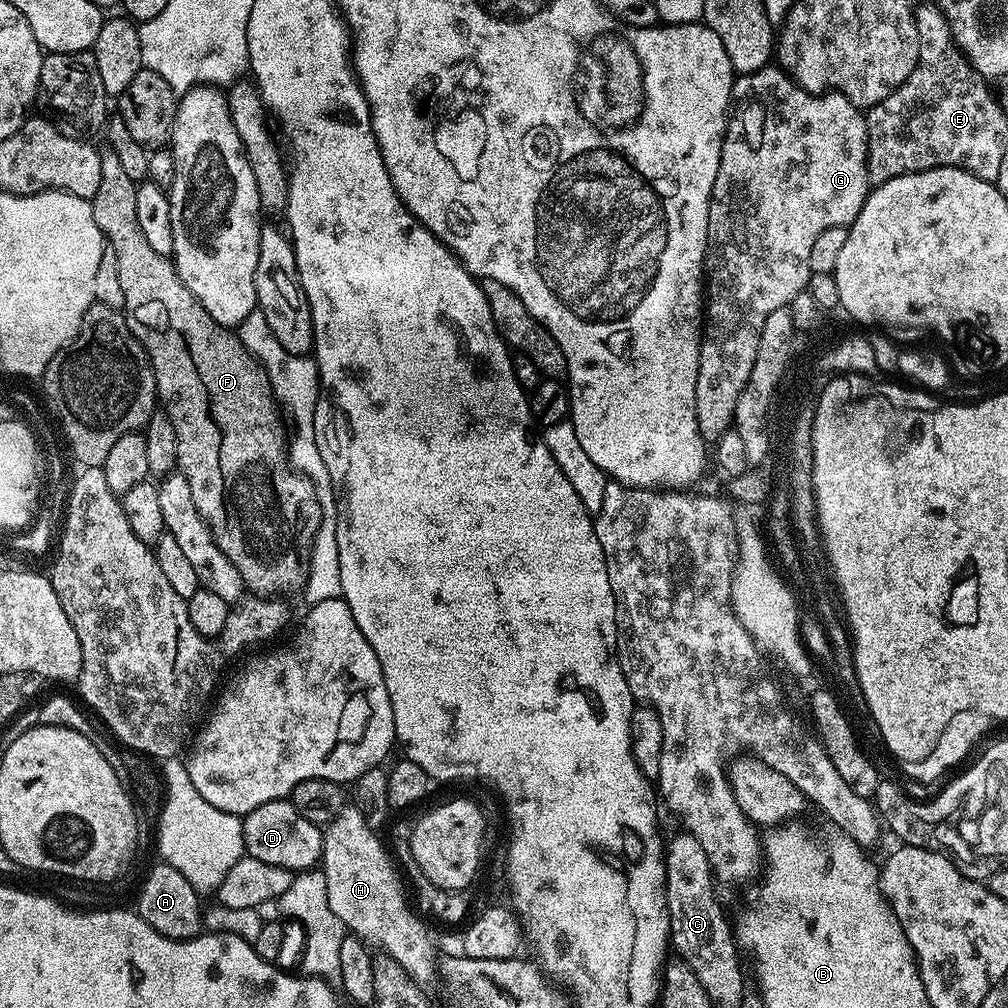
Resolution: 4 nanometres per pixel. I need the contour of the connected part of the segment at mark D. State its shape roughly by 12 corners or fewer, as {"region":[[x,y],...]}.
{"region":[[291,799],[243,817],[244,851],[293,874],[321,863],[324,837]]}

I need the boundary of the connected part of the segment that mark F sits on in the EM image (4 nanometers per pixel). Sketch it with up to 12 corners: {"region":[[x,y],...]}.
{"region":[[100,152],[118,258],[218,550],[253,597],[303,593],[324,509],[264,367],[138,224]]}

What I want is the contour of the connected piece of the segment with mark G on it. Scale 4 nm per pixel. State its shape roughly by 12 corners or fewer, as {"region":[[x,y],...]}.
{"region":[[735,77],[708,205],[700,436],[868,200],[868,121]]}

